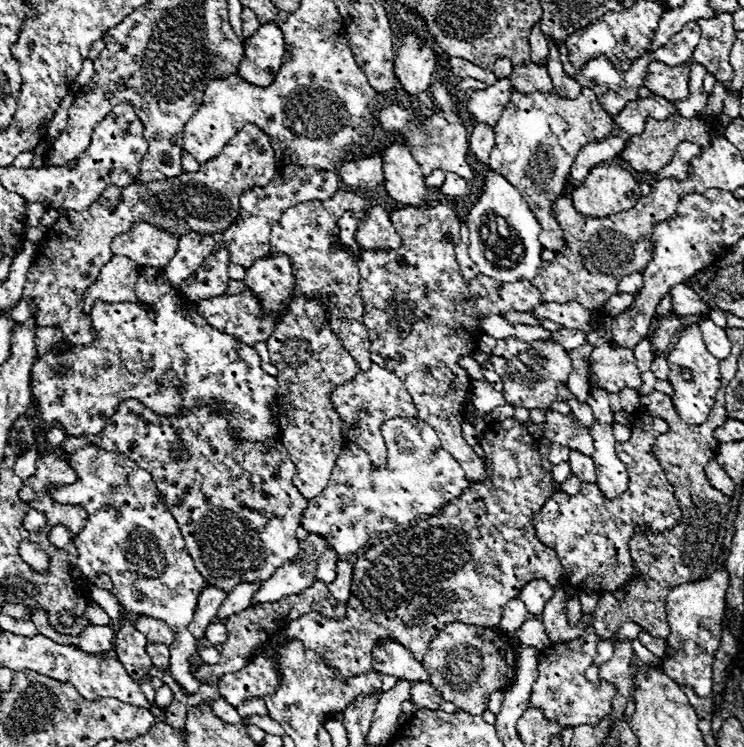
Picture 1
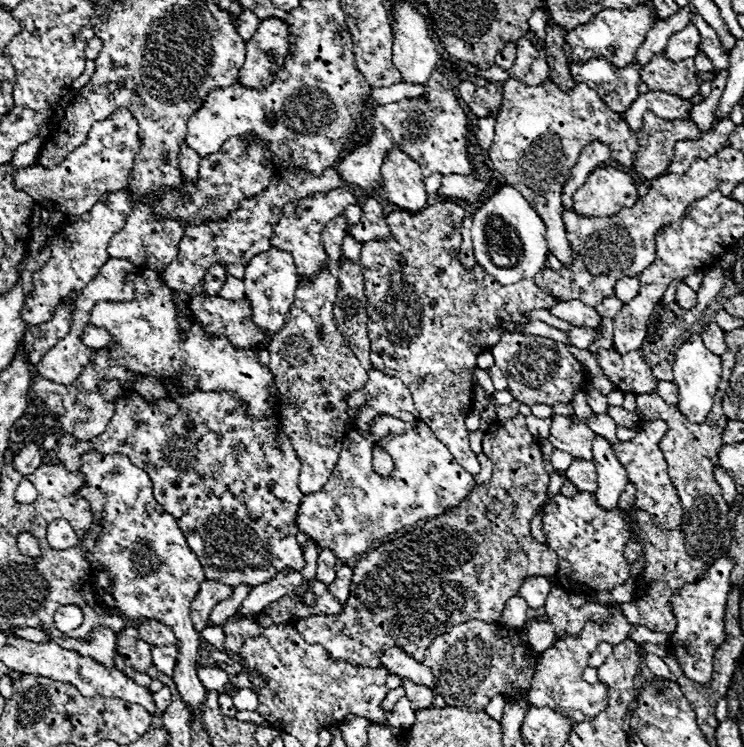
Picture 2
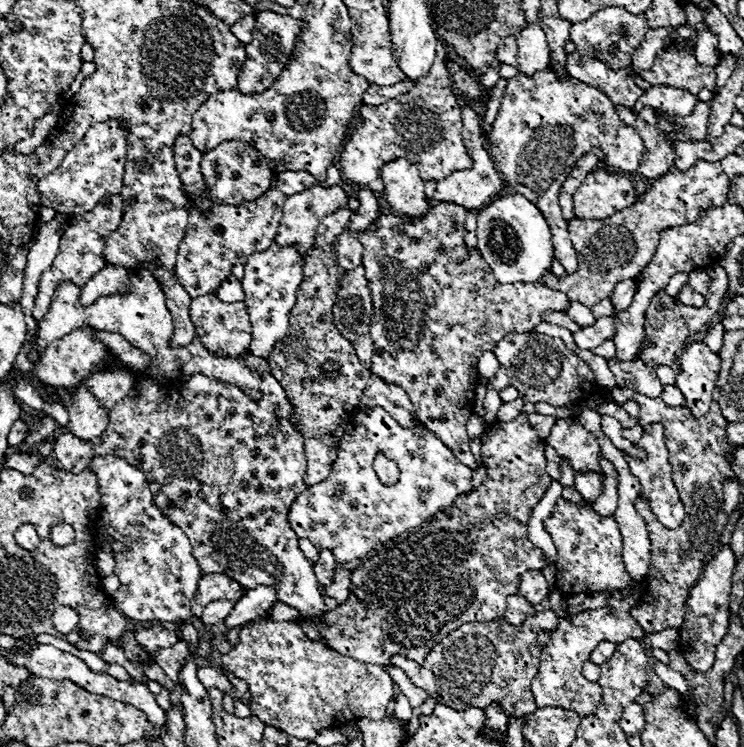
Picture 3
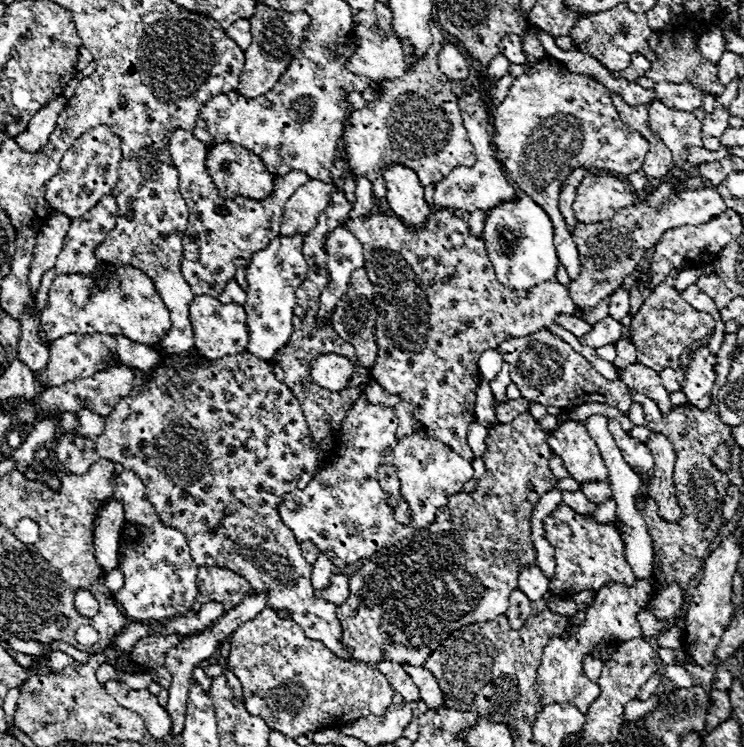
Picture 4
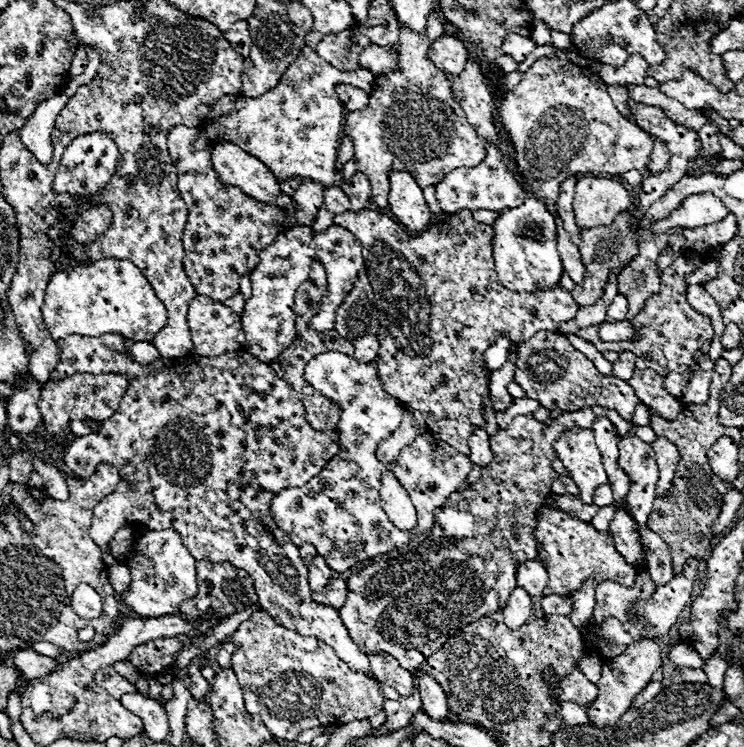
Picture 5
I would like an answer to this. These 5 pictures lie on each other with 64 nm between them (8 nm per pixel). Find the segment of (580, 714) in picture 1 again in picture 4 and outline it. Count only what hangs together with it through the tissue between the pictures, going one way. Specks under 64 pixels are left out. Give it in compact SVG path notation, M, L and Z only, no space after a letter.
M652 578L636 580L632 588L624 588L622 584L608 584L600 592L596 592L596 602L586 610L584 622L578 626L572 618L568 618L570 636L556 636L546 644L540 672L536 678L536 692L540 696L540 702L546 704L576 704L580 712L588 712L590 704L600 696L600 686L596 682L590 682L582 672L582 660L586 654L590 654L600 642L616 642L616 640L632 640L642 638L640 624L636 620L636 614L640 608L648 604L648 600L654 594Z

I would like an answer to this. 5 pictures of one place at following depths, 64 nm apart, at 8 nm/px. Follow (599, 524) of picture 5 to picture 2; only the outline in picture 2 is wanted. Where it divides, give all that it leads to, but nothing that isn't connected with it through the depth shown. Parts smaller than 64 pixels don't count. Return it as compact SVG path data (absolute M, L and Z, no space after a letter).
M596 434L594 444L594 464L598 472L598 490L596 500L602 508L614 508L628 484L628 472L614 456L612 444L608 438Z

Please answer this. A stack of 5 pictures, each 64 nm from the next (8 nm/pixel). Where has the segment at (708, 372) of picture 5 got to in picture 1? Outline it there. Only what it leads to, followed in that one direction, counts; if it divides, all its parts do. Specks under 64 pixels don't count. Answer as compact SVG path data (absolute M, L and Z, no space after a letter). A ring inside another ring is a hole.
M690 324L680 332L680 338L674 342L666 360L668 360L668 366L672 368L670 370L672 374L670 374L668 380L674 388L672 402L674 402L676 412L680 412L680 418L684 418L688 424L702 424L708 418L708 414L712 410L712 404L714 404L714 398L716 398L716 392L720 388L720 368L718 368L718 360L706 350L698 324ZM680 368L692 370L692 380L690 382L678 380L678 370Z

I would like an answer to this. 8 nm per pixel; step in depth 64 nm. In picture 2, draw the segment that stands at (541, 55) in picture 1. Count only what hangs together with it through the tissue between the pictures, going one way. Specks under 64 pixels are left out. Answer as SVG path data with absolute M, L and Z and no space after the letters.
M536 10L530 18L530 30L534 32L534 36L540 44L544 44L544 40L546 40L546 30L544 28L546 28L546 14L544 14L544 10Z

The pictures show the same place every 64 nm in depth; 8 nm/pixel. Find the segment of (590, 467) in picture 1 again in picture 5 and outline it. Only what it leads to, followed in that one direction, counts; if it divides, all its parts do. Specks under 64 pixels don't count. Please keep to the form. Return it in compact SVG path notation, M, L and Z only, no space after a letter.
M602 484L600 488L596 488L592 496L594 496L594 498L592 498L592 502L594 502L596 506L616 504L616 502L614 502L614 496L612 496L612 490L610 490L610 486L608 486L608 484Z

